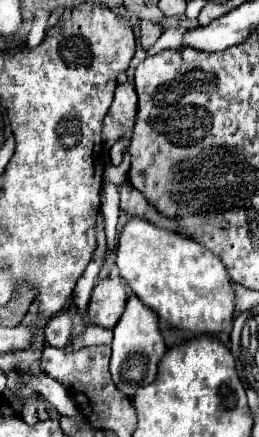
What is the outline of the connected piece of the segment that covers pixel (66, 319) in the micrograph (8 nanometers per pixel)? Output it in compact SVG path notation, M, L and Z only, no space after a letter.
M62 312L60 315L55 315L53 319L49 319L43 325L41 335L49 345L53 345L57 349L67 349L71 337L73 337L73 324L69 314Z

